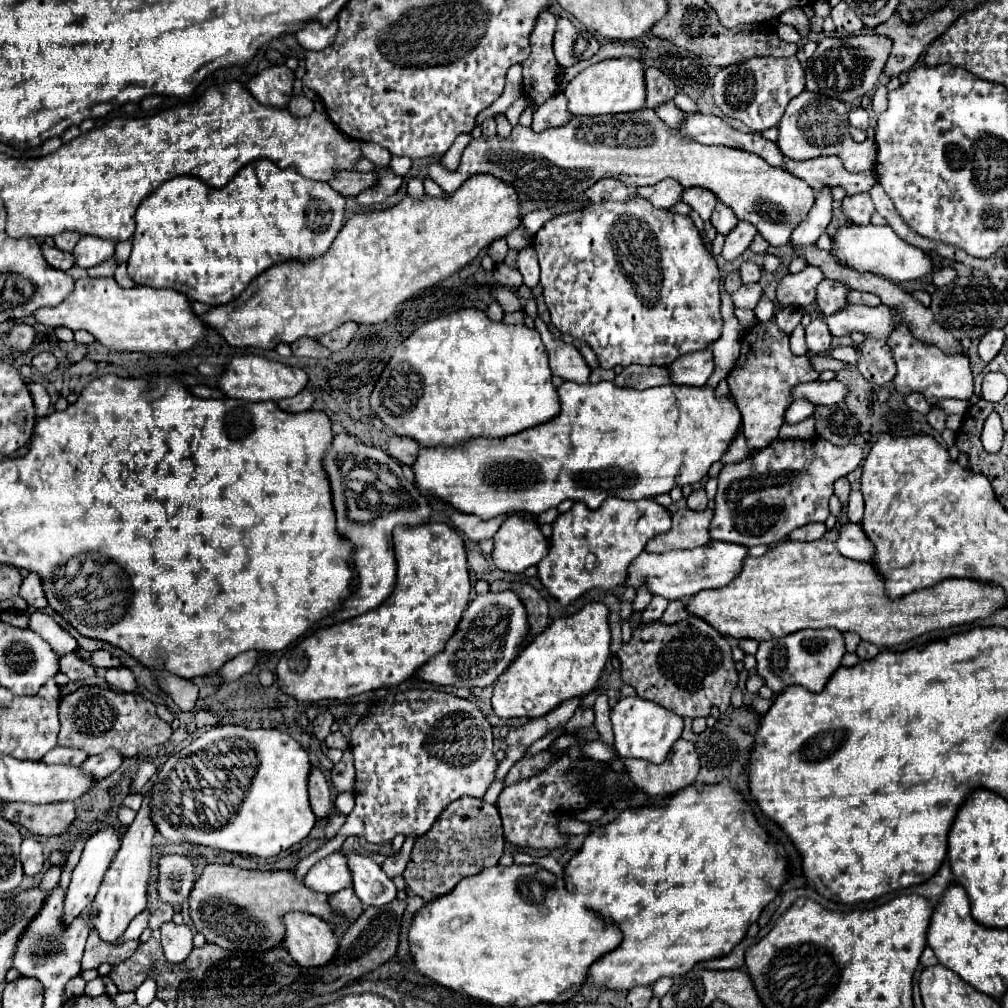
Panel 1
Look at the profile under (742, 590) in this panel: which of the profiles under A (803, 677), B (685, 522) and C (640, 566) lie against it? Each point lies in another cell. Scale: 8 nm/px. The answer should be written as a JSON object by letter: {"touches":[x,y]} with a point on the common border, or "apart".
{"A":{"touches":[803,629]},"B":"apart","C":{"touches":[723,585]}}

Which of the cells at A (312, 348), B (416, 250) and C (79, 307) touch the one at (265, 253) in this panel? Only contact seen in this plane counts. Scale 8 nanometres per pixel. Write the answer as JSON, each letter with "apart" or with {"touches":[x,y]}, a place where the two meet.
{"A":"apart","B":{"touches":[281,263]},"C":{"touches":[165,288]}}

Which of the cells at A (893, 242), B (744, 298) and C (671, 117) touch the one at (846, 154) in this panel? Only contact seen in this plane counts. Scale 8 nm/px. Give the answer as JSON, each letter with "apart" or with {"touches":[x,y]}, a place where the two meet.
{"A":"apart","B":"apart","C":"apart"}

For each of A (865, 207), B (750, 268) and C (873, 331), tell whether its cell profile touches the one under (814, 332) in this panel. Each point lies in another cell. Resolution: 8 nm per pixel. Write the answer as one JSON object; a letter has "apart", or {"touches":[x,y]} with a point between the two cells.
{"A":"apart","B":"apart","C":{"touches":[827,326]}}

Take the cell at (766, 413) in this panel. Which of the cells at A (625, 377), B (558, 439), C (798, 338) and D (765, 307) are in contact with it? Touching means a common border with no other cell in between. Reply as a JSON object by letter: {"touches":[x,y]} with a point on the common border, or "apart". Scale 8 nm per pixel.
{"A":"apart","B":{"touches":[739,410]},"C":{"touches":[792,351]},"D":{"touches":[765,321]}}

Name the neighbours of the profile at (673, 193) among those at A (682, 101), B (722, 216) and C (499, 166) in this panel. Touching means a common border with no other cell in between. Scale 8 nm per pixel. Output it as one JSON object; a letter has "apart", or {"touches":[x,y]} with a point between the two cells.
{"A":"apart","B":"apart","C":{"touches":[660,181]}}

